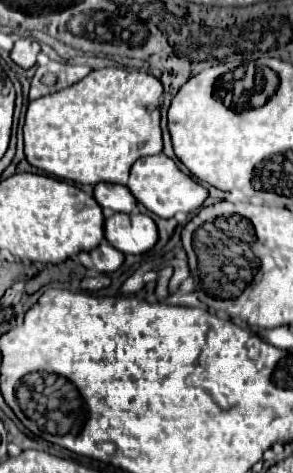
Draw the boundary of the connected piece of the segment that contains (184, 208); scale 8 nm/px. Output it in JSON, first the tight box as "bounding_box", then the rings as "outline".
{"bounding_box":[126,153,208,219],"outline":[[[164,153],[138,159],[130,169],[130,179],[126,185],[130,193],[136,197],[136,201],[140,201],[148,211],[152,211],[162,219],[170,219],[176,213],[190,213],[192,209],[200,207],[208,197],[208,191],[202,185],[198,185],[194,179],[184,175],[174,165],[174,161]]]}

